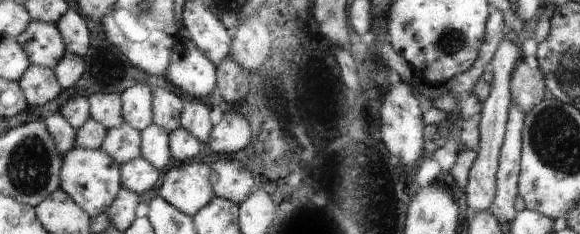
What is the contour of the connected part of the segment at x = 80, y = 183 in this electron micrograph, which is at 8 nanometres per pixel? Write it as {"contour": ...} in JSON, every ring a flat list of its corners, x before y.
{"contour":[[75,146,74,150,64,157,64,166,61,168,61,189,69,193,90,217,108,211,116,202,121,187,121,165,101,148,90,150]]}

